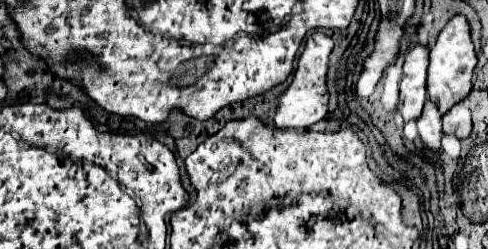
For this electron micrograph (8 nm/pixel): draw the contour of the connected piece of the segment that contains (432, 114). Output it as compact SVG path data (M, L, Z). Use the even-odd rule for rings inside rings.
M431 100L425 102L423 114L417 118L417 126L419 126L419 134L423 138L423 142L433 150L433 152L441 152L441 112L437 112L437 104L433 104Z

